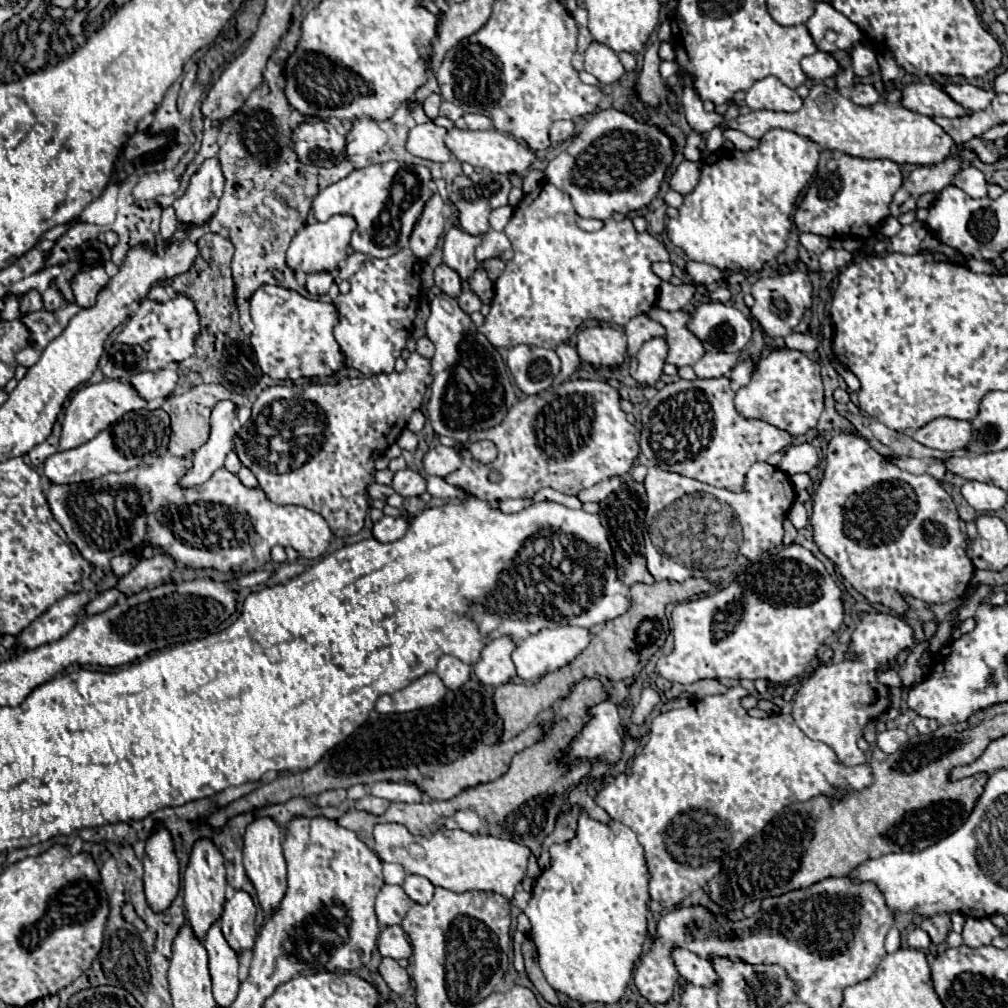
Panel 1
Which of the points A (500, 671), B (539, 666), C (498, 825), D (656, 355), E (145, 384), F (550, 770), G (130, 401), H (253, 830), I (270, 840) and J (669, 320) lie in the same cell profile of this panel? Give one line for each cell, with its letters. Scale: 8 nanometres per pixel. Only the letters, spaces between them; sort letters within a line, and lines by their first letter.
A
B
C F
D
E
G
H I
J

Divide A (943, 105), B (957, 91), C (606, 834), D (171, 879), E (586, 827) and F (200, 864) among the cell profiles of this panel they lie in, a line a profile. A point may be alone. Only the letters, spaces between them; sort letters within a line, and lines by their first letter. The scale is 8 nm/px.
A
B
C E
D
F

